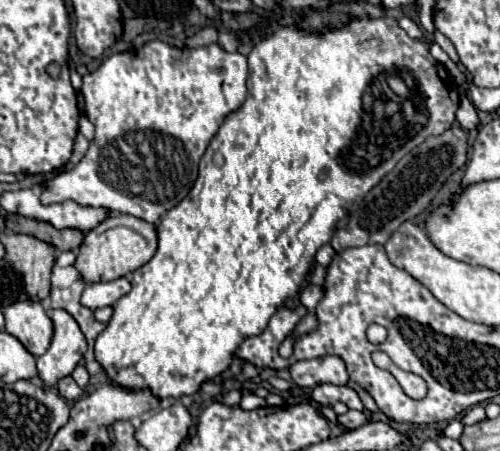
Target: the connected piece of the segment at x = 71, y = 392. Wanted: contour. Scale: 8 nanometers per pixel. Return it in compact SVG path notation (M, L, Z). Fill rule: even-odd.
M66 376L64 380L58 380L56 386L60 390L60 396L66 398L66 400L78 400L84 394L84 390L74 382L72 376Z

